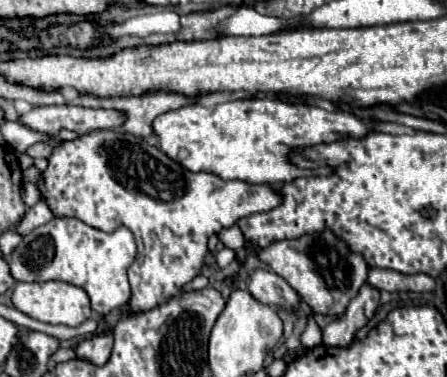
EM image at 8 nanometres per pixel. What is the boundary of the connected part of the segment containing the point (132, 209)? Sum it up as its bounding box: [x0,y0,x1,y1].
[37,128,283,314]

